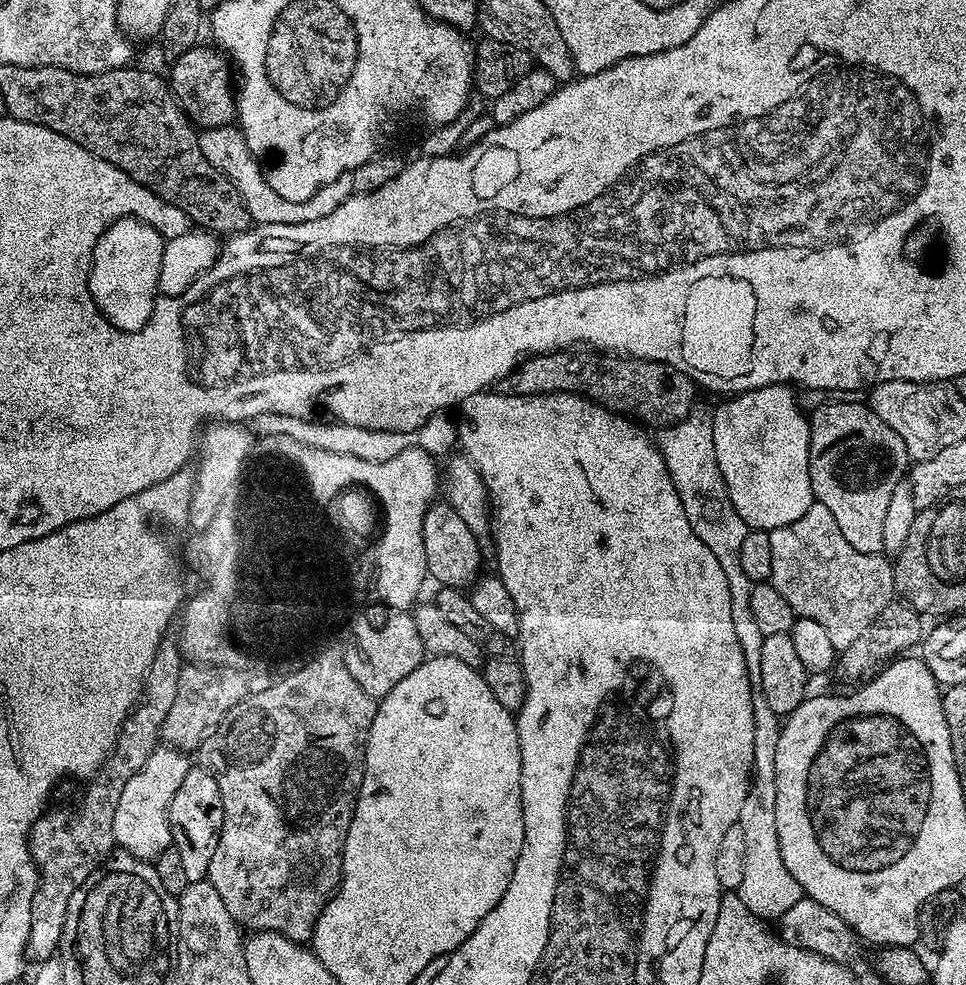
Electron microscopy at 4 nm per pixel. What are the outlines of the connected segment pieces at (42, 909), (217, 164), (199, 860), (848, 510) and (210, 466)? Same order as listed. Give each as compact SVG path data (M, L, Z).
M92 784L84 792L80 805L71 812L68 808L49 807L32 824L28 834L28 853L38 873L38 887L32 899L32 925L28 939L27 959L33 962L51 960L57 955L64 933L66 910L70 898L86 878L99 868L114 852L112 819L117 785Z
M223 124L213 128L205 128L200 132L202 154L210 166L214 166L238 190L244 199L246 210L256 224L297 224L310 222L314 218L326 218L338 210L338 206L347 196L353 195L351 175L340 176L334 182L325 184L315 197L306 202L286 202L282 194L274 194L270 182L264 177L264 169L256 155L246 146L246 138L240 133L239 127Z
M189 767L186 778L182 778L182 786L178 786L178 794L174 794L170 802L168 821L172 831L172 843L182 857L186 878L189 882L205 879L210 870L210 858L214 858L214 850L222 834L224 821L222 794L218 794L218 782L214 782L207 768Z
M836 398L831 402L811 409L810 426L810 482L815 503L826 506L838 522L846 542L862 554L880 554L884 552L882 526L886 523L886 510L890 507L890 498L896 487L905 479L910 468L910 457L906 442L874 414L867 403L855 404L852 398Z
M212 422L203 429L202 435L198 440L198 460L200 465L194 468L196 478L196 488L192 492L192 505L188 511L188 524L196 527L196 530L203 530L214 522L218 510L224 506L225 500L229 499L237 491L238 485L242 480L242 473L246 468L246 461L254 447L254 436L243 423L230 424L227 422Z

